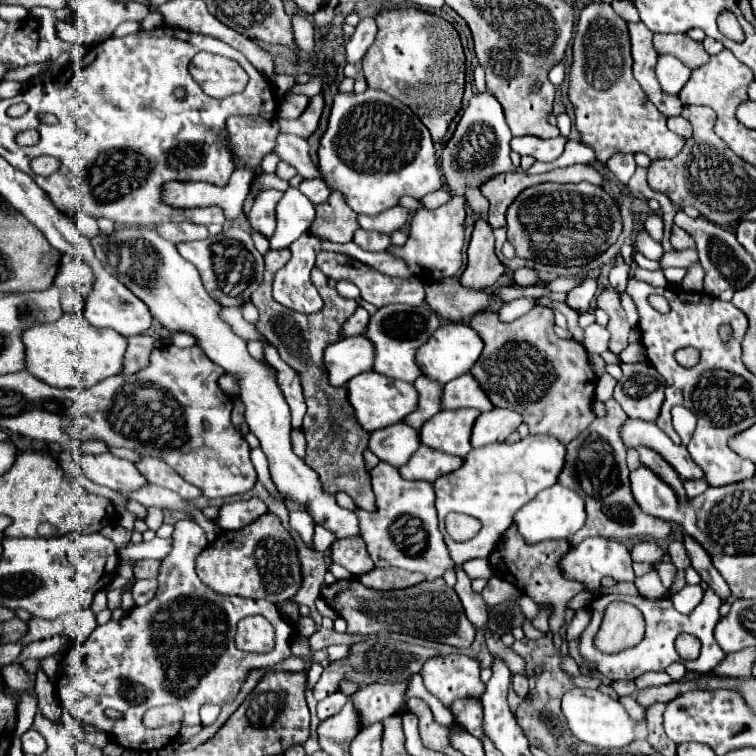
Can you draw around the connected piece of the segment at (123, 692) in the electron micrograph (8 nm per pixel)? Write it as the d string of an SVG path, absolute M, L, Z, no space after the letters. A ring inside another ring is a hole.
M181 519L175 523L175 531L171 535L171 551L167 557L161 559L161 567L157 573L157 593L155 597L143 605L131 609L121 621L109 621L105 625L99 625L91 637L75 651L79 657L77 665L69 665L69 657L63 659L63 675L57 681L57 687L65 687L69 683L77 683L77 719L85 721L87 725L93 725L100 731L91 731L85 734L85 738L95 747L103 748L108 742L107 731L113 741L125 749L133 751L155 751L165 747L173 737L177 737L179 729L183 725L199 725L199 707L205 703L217 703L225 705L235 699L239 693L247 673L255 667L267 667L277 665L285 657L291 655L291 635L293 625L287 619L281 619L281 613L273 603L267 599L249 599L249 597L237 597L237 595L219 595L217 591L209 589L201 583L201 579L195 573L195 561L205 549L205 535L203 529L191 519ZM247 615L263 615L271 621L275 627L275 647L269 653L247 653L237 649L235 645L235 631L237 623ZM131 637L131 643L125 641ZM159 705L177 705L183 709L183 719L179 723L163 725L157 729L149 729L143 725L141 717L147 709L159 707ZM105 709L115 709L123 717L121 719L109 719L103 715Z

